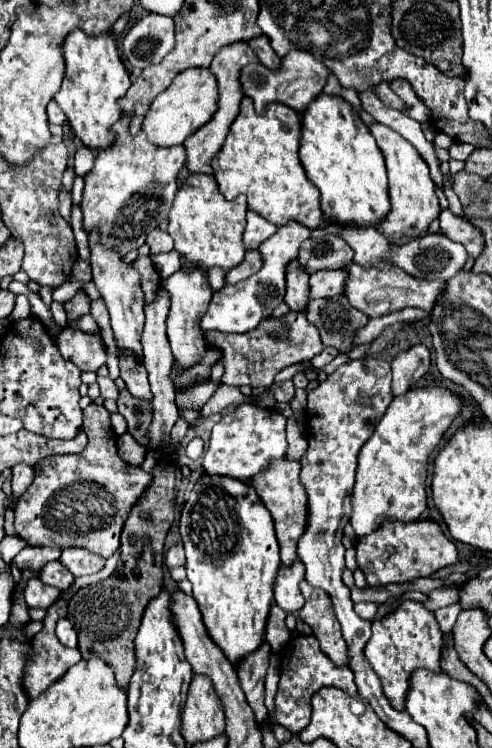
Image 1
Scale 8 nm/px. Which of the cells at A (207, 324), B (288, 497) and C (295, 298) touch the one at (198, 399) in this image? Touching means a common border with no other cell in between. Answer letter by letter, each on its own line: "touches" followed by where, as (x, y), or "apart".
A: apart
B: apart
C: apart

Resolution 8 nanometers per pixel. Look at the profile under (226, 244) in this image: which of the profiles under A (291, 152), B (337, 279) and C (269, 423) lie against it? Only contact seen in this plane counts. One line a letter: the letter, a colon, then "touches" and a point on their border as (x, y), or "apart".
A: touches (225, 197)
B: apart
C: apart

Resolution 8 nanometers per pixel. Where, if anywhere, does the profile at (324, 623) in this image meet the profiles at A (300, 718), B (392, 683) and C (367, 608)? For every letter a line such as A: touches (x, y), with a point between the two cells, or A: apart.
A: touches (325, 653)
B: apart
C: apart

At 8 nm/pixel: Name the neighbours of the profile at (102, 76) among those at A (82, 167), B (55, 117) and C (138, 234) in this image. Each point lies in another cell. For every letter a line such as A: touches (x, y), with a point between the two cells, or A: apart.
A: touches (87, 147)
B: touches (61, 109)
C: touches (114, 132)

